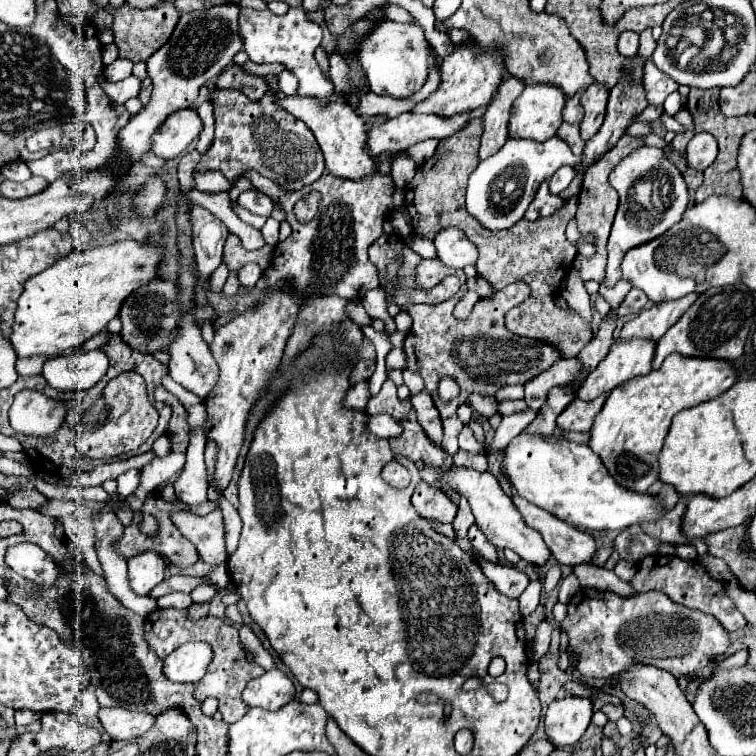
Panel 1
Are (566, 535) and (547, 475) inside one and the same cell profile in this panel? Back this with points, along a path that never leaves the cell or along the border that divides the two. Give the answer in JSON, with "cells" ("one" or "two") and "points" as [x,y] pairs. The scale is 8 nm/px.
{"cells":"two","points":[[527,501],[553,514],[553,517],[575,526],[578,530],[592,532],[594,535]]}

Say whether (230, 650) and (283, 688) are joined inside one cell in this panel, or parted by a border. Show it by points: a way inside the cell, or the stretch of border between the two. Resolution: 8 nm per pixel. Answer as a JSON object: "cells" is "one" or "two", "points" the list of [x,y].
{"cells":"two","points":[[249,707],[245,705],[244,701],[241,701],[241,693],[248,685],[248,682],[261,676],[265,671]]}

